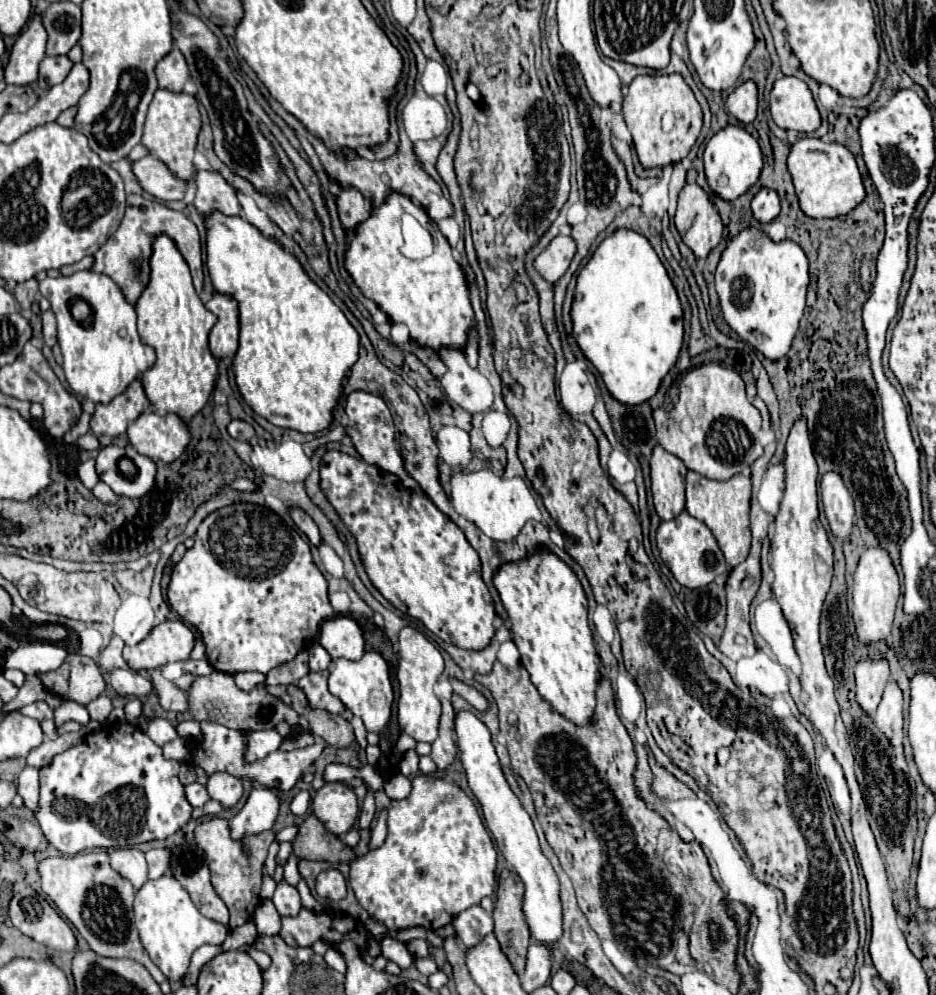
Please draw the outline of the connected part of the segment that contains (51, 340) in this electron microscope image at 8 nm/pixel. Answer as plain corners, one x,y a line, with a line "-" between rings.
52,310
42,312
42,324
44,324
44,342
46,346
56,344
56,316

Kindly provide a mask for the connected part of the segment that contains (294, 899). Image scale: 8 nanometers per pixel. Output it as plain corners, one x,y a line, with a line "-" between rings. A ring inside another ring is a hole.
284,878
276,886
272,902
274,902
280,916
296,916
300,912
300,908
302,908
300,894
298,894
296,886
288,884

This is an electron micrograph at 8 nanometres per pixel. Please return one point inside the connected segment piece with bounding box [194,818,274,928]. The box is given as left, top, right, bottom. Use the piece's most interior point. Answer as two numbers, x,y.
236,876

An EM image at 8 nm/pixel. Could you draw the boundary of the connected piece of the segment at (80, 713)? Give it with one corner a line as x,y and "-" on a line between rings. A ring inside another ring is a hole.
64,702
60,708
54,710
54,722
60,728
66,720
74,720
78,724
88,722
88,710
76,702

